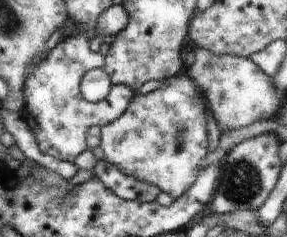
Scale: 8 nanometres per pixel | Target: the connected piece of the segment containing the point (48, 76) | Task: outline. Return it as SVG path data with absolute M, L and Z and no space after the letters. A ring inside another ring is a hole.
M75 31L68 34L63 40L57 43L50 51L45 52L45 56L34 66L35 70L26 80L22 93L25 96L25 108L22 111L22 119L28 124L34 139L38 144L38 149L43 154L49 154L59 160L74 162L75 158L88 148L86 145L86 134L90 126L109 125L117 121L119 117L129 108L135 92L131 87L125 85L112 85L109 94L98 103L91 103L81 97L79 83L86 72L92 68L103 68L105 58L101 53L94 53L89 47L90 39L87 35L90 32Z

